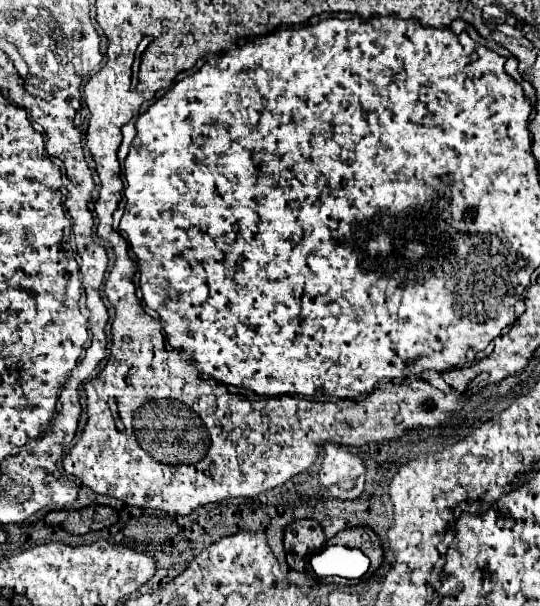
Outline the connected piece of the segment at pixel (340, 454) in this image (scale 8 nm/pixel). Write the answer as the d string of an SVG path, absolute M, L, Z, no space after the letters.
M324 444L324 460L320 468L320 484L338 500L356 500L364 490L364 462L338 448Z

